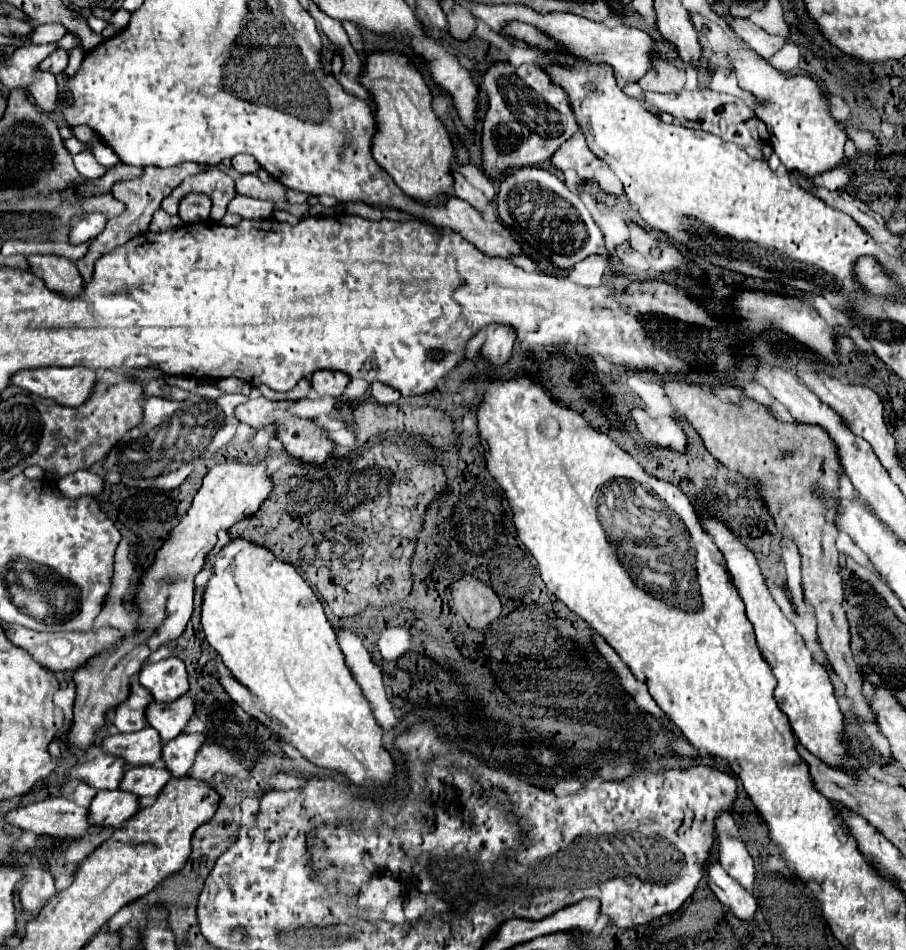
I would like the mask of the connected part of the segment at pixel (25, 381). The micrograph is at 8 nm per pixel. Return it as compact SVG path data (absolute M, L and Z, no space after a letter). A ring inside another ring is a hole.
M83 366L73 368L33 368L11 376L11 384L39 398L55 400L63 406L79 406L95 386L95 372Z

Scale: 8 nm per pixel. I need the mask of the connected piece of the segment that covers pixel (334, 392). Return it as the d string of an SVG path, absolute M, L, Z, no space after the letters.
M319 370L311 376L311 386L323 396L339 398L347 384L349 384L349 376L337 370Z

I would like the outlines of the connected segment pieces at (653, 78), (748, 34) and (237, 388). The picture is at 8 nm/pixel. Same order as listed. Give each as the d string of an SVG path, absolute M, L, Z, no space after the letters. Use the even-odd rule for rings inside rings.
M657 54L651 58L651 70L637 84L653 92L681 92L685 86L685 72Z
M725 14L725 16L721 16L721 20L723 20L729 28L733 28L733 30L737 32L737 36L739 36L741 40L745 40L755 52L759 52L759 56L767 56L767 60L769 60L777 50L781 50L783 44L785 44L785 38L765 32L763 28L755 26L749 18L733 18L731 14Z
M233 377L217 380L216 386L225 394L240 393L247 396L250 394L252 388L247 382L243 382Z

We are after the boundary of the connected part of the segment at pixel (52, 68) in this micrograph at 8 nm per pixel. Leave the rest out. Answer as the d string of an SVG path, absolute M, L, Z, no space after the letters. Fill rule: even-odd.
M57 48L39 64L39 68L43 68L45 72L51 72L51 74L61 74L67 68L67 52Z

